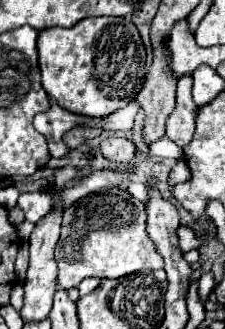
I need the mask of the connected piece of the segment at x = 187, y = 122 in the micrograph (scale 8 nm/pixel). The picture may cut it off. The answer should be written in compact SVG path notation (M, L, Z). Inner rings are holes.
M184 75L178 81L178 97L176 109L170 113L166 121L166 135L184 149L194 135L194 117L196 117L196 103L192 101L192 77Z

